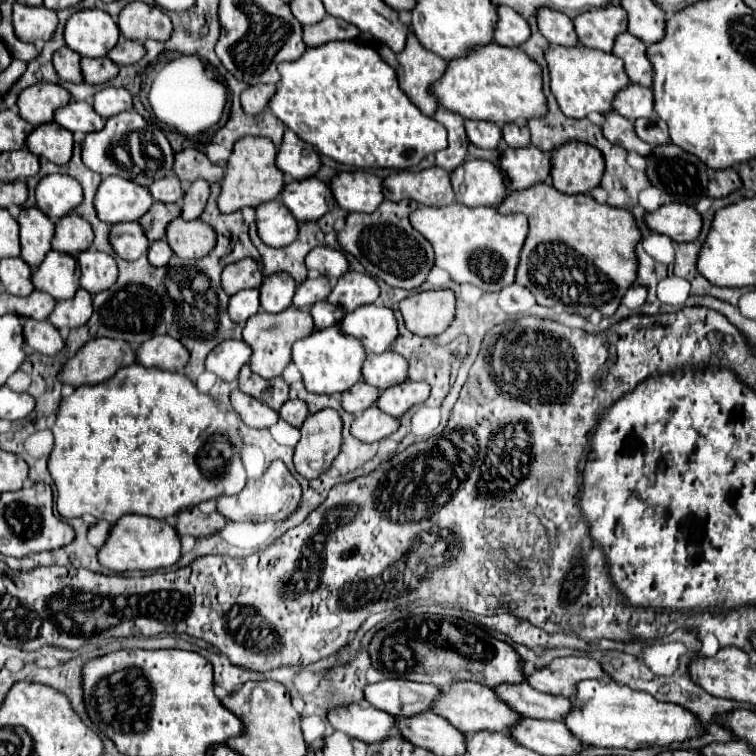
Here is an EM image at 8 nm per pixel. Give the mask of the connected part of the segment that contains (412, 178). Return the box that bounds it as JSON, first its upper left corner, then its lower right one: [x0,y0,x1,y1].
[384,167,454,207]

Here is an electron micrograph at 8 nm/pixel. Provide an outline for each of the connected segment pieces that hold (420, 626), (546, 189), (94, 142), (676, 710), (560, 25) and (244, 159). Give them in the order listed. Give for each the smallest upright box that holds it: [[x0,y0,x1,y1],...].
[[368,613,524,687],[496,183,640,317],[82,111,174,187],[564,679,704,747],[536,7,578,47],[218,135,284,213]]

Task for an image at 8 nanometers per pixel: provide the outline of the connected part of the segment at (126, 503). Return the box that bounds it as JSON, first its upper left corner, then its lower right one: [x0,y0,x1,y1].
[48,363,246,525]

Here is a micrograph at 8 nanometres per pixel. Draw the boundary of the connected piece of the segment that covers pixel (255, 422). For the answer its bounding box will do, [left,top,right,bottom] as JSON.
[230,389,278,429]

